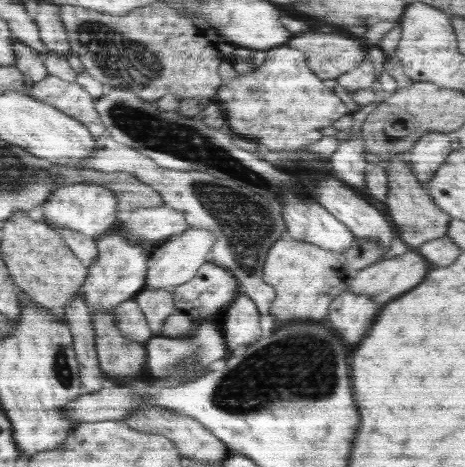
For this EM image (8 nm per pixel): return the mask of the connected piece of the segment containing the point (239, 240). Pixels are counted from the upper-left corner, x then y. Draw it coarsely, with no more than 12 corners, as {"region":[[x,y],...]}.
{"region":[[109,136],[71,167],[127,172],[188,227],[215,236],[209,260],[260,315],[262,279],[286,235],[272,201],[228,179],[159,166]]}

